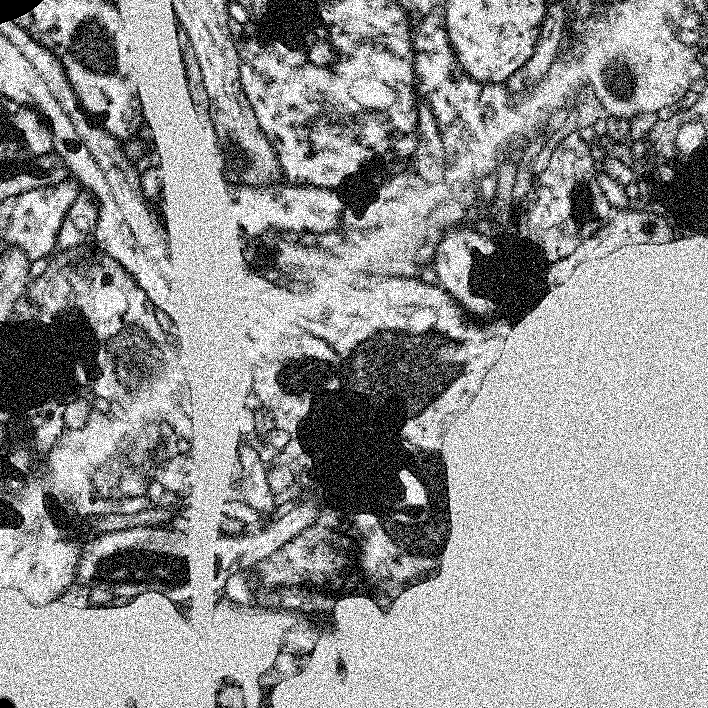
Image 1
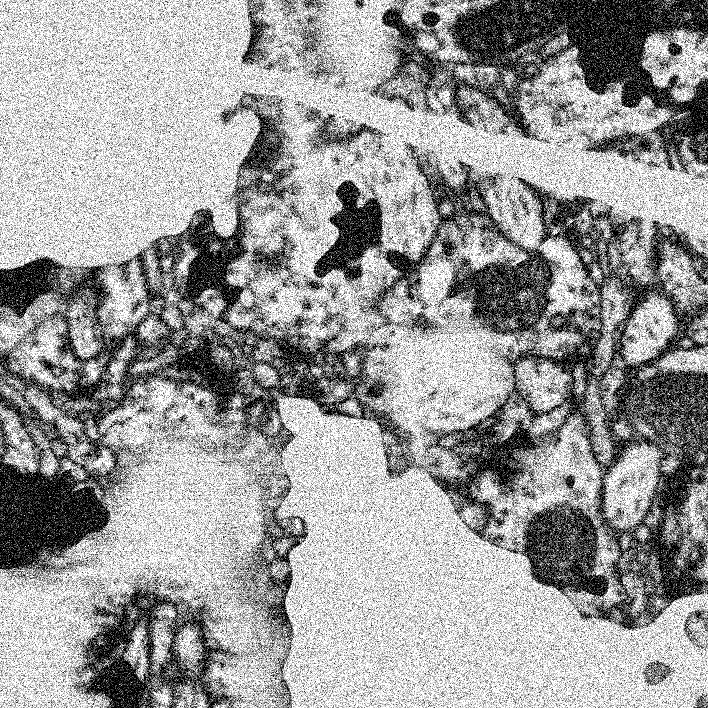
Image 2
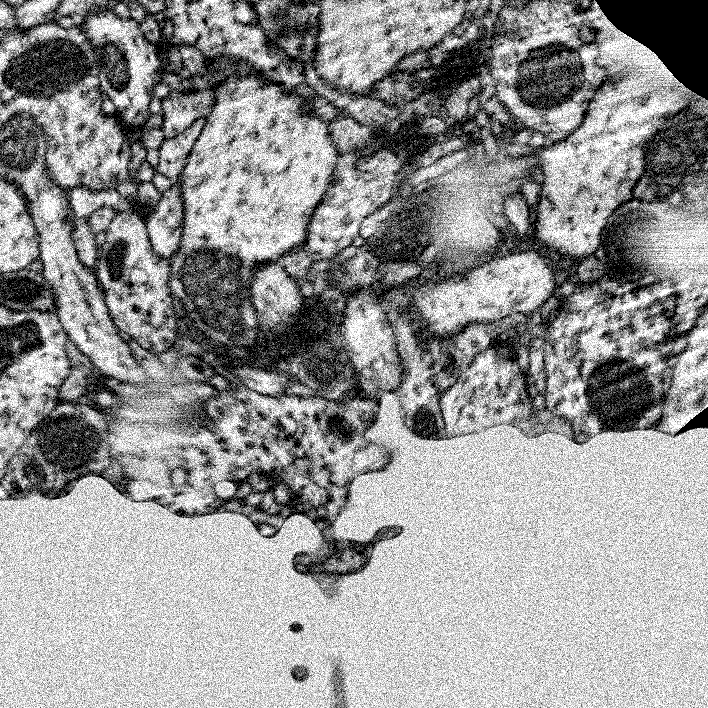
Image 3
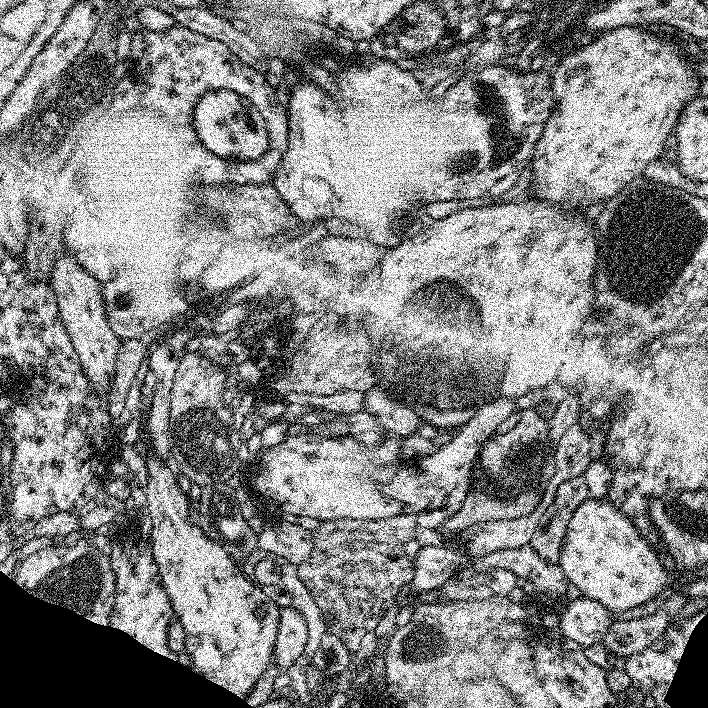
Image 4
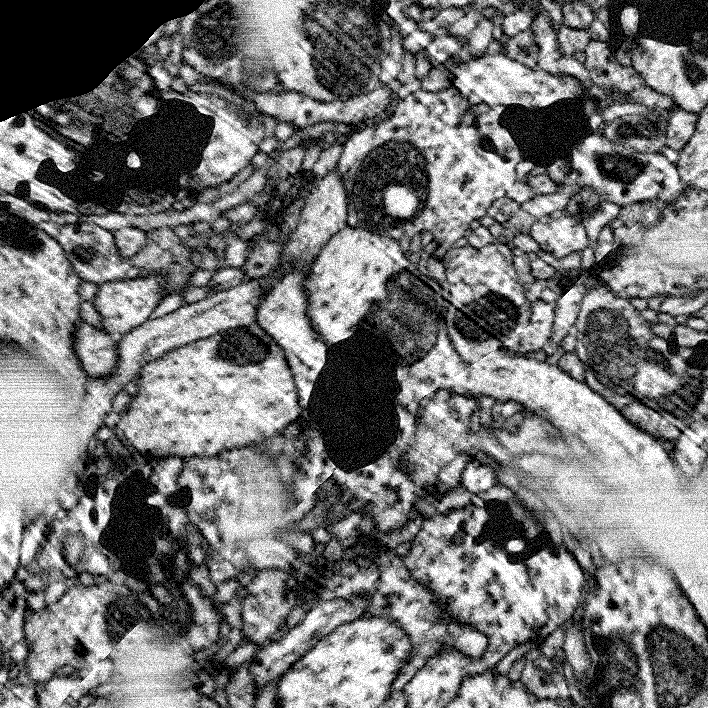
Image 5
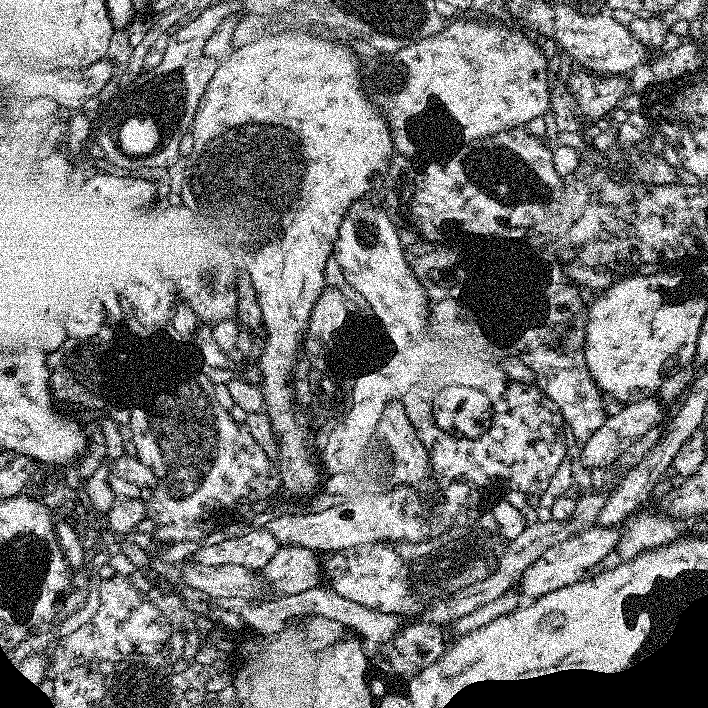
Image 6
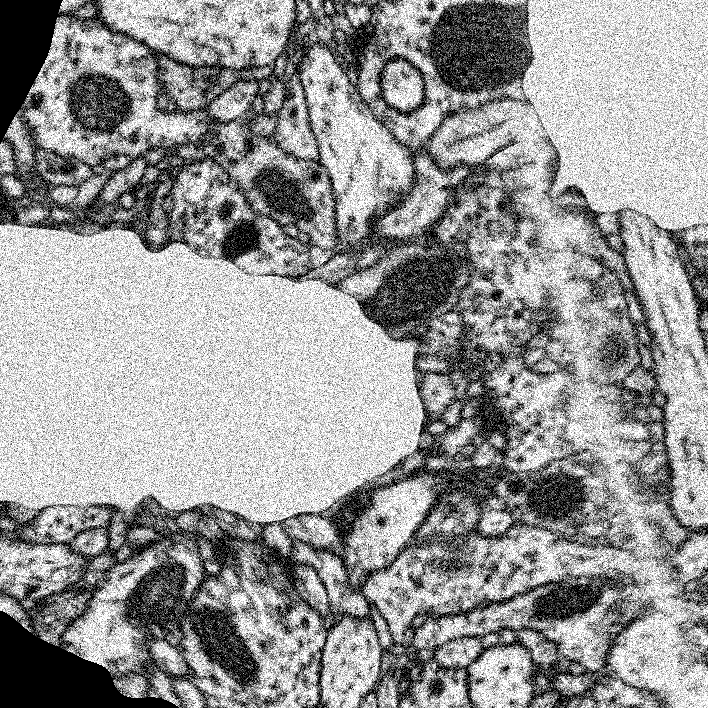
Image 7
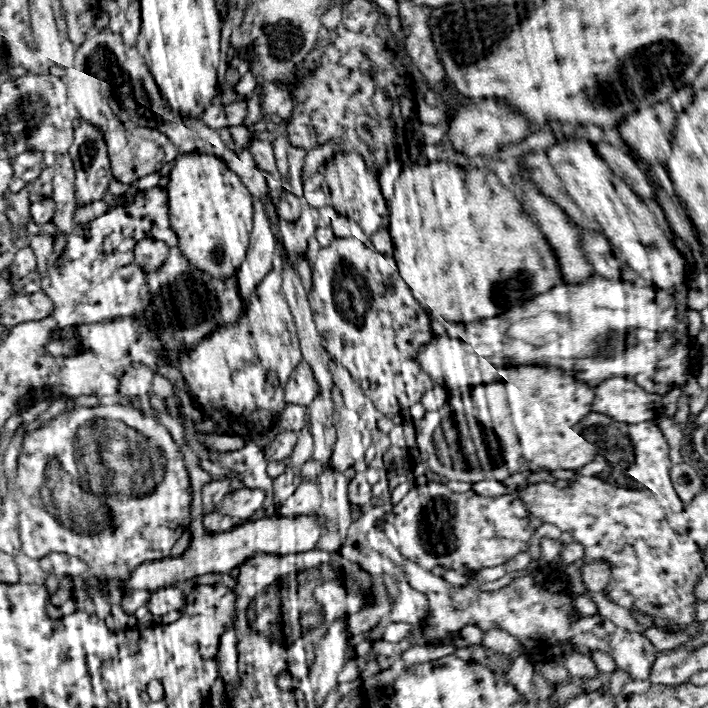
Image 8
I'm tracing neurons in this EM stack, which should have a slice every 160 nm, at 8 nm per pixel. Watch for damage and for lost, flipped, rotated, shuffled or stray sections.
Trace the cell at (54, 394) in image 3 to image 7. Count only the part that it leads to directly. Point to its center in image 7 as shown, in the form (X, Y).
(467, 575)

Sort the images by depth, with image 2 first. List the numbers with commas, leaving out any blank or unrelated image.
2, 8, 5, 1, 6, 4, 7, 3

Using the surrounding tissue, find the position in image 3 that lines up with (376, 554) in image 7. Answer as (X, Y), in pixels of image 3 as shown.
(60, 291)

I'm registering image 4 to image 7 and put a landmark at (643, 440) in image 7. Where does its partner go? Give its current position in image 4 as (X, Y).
(234, 536)

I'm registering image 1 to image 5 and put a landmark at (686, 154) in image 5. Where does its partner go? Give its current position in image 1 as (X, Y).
(50, 591)

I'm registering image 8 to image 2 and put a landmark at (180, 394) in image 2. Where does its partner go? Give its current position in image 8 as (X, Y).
(328, 447)

